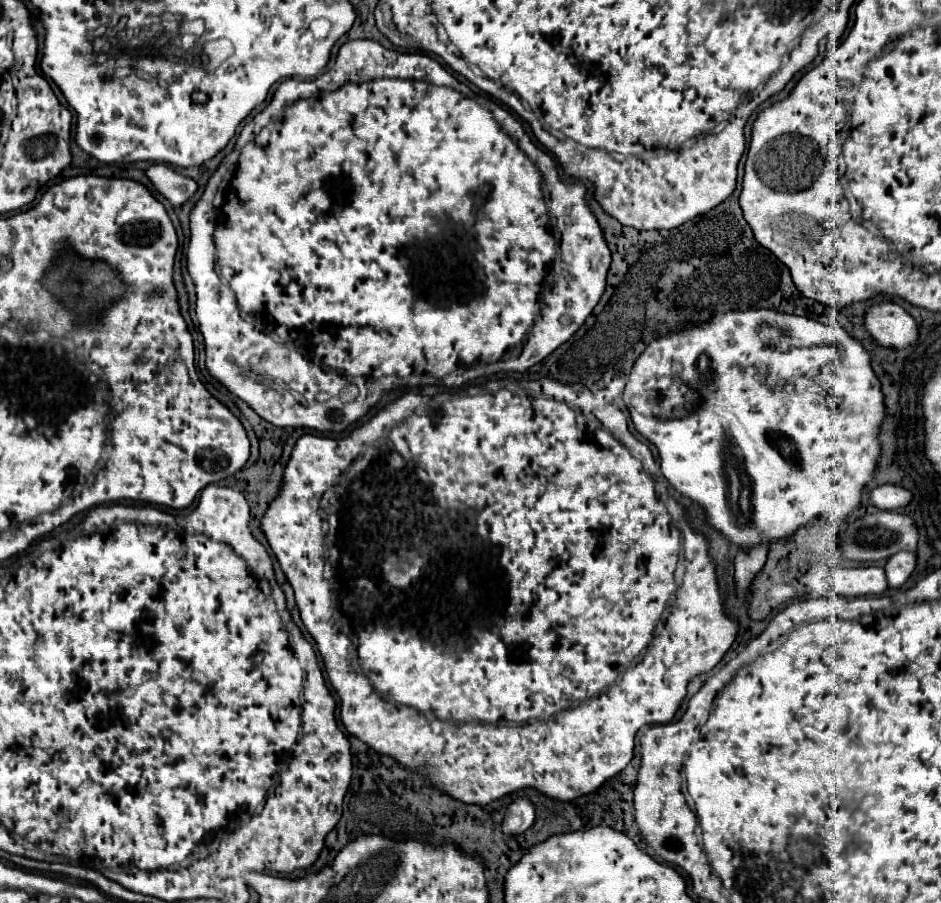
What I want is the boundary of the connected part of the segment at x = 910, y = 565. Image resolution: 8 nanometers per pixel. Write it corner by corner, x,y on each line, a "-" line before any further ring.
899,552
891,556
885,564
885,576
889,588
899,588
913,572
915,568
915,554
911,552

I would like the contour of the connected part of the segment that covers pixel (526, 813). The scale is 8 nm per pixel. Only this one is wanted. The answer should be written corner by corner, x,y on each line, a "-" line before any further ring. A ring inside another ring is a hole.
517,798
509,808
507,808
502,827
507,835
523,834
535,818
535,810
527,798

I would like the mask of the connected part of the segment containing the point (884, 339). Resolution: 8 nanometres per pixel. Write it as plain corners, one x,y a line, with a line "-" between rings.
885,300
867,308
865,330
887,348
905,348
917,340
915,320
895,302

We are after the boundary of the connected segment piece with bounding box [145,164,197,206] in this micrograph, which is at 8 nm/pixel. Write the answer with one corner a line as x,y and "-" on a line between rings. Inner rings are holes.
153,164
145,172
157,192
161,192
173,206
185,204
195,192
197,192
197,182
175,172
167,164

